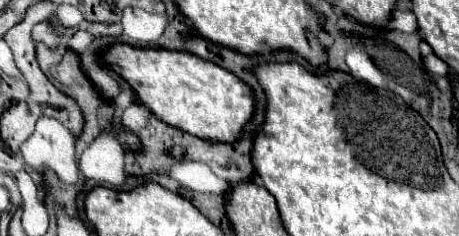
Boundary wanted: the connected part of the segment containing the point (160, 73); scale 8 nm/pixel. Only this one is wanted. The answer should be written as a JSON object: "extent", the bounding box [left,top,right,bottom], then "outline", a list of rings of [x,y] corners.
{"extent":[103,44,257,142],"outline":[[[115,44],[103,54],[103,62],[129,82],[137,100],[157,118],[205,140],[237,142],[257,108],[255,94],[243,80],[195,54]]]}

